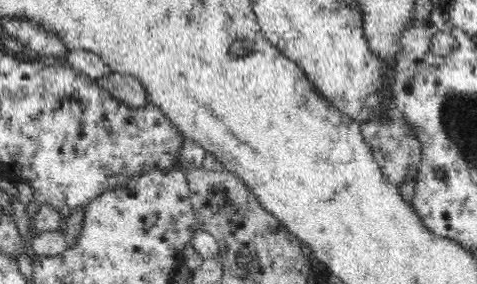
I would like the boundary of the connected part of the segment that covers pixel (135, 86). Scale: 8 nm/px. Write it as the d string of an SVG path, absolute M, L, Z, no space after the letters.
M112 71L111 74L97 79L97 83L130 108L139 108L150 102L145 87L134 76Z

